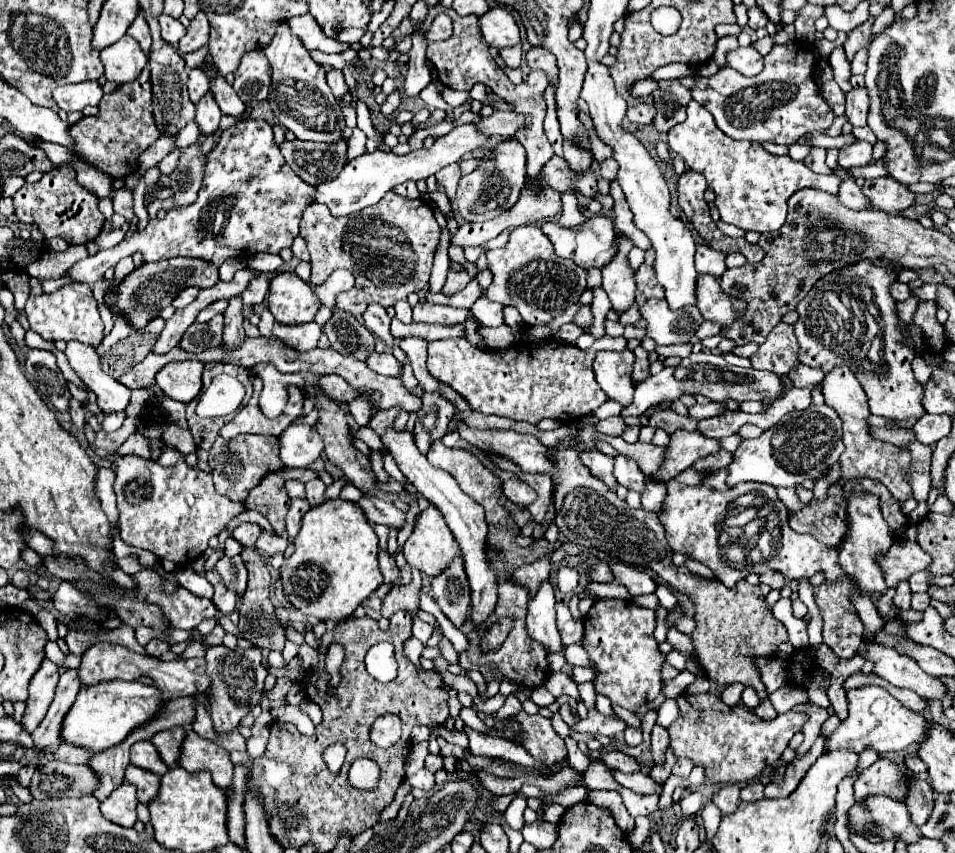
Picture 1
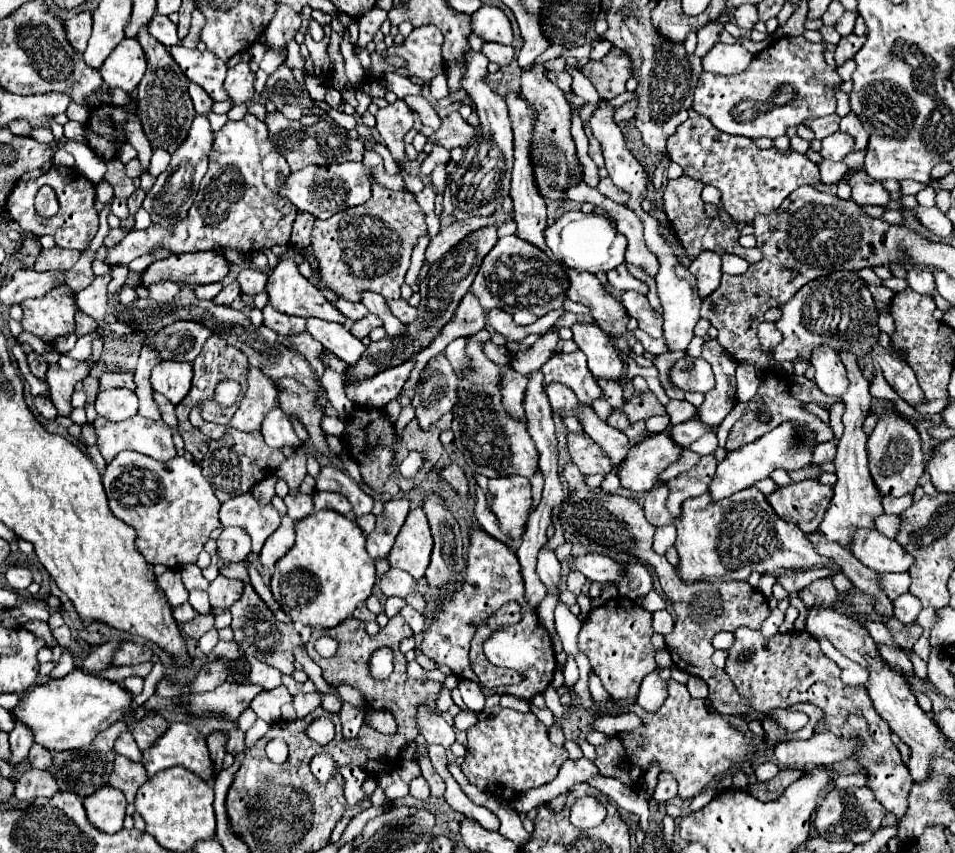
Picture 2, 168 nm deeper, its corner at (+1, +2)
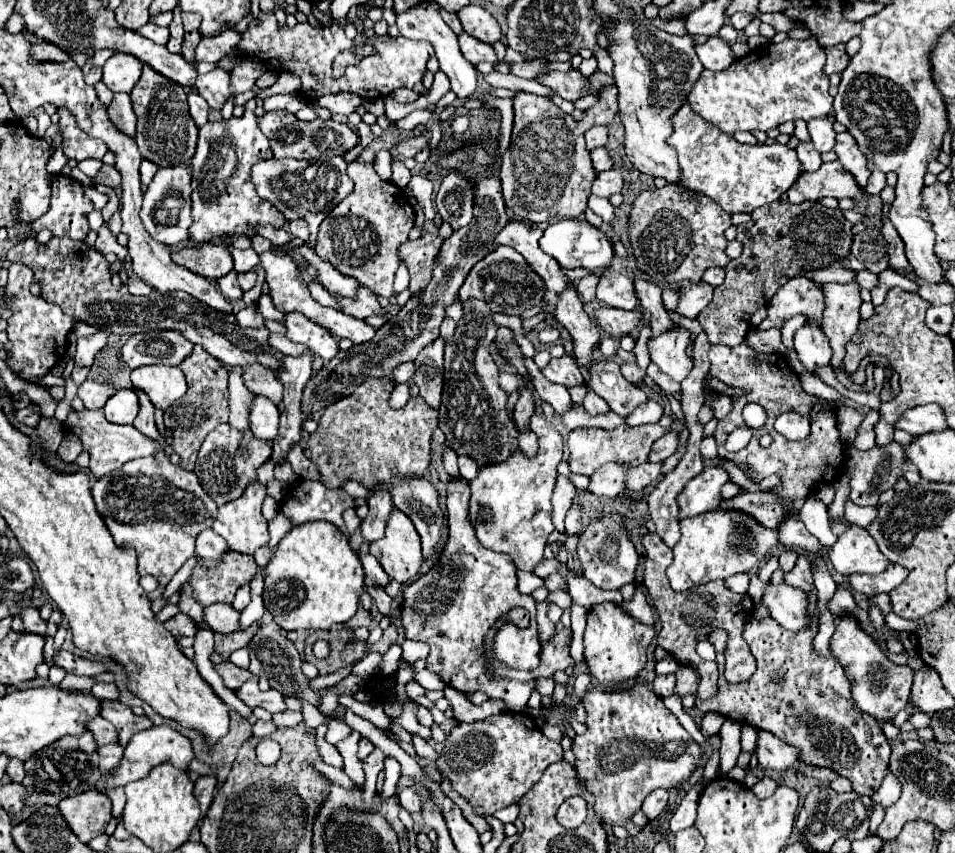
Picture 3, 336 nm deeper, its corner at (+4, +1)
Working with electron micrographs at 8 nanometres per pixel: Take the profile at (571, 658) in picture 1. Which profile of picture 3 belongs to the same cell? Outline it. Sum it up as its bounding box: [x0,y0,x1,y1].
[470,412,562,570]

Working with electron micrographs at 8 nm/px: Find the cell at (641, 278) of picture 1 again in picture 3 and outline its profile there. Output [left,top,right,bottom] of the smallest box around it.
[576,274,598,304]

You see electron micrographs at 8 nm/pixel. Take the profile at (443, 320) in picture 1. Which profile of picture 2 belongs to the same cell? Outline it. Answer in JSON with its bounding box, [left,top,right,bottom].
[387,299,417,323]

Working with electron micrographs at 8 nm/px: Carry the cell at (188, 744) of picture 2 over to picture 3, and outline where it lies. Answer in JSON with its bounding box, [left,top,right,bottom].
[92,724,194,792]

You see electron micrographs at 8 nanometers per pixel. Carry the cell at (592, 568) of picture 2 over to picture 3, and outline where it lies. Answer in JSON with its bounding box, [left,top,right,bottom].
[534,558,562,578]

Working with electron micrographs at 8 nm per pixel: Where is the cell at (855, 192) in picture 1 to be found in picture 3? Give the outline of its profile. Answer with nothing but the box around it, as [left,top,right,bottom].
[796,142,822,172]

